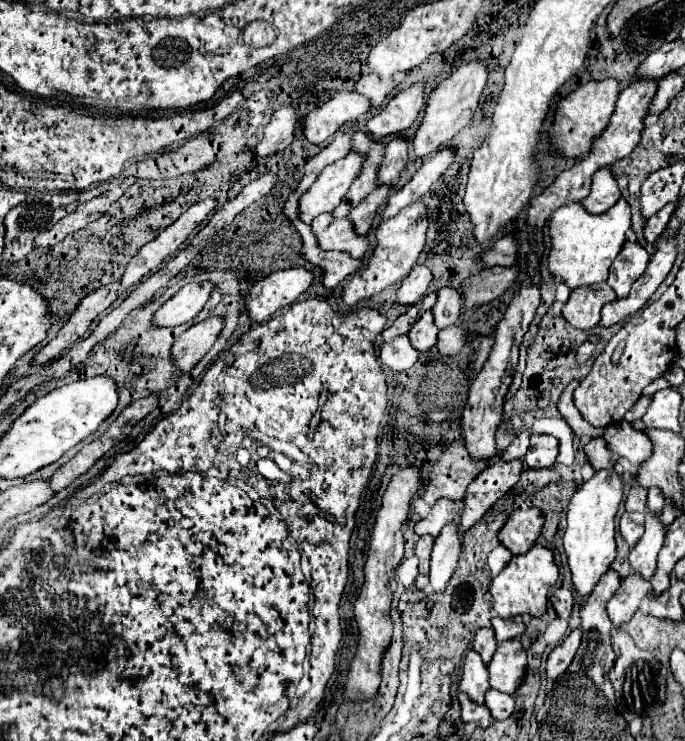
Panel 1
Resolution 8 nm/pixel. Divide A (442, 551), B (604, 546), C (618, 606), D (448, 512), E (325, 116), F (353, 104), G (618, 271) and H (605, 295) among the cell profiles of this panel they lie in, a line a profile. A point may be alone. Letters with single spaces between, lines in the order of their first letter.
A
B
C
D
E F
G
H

